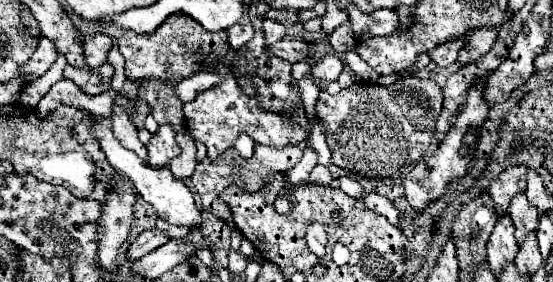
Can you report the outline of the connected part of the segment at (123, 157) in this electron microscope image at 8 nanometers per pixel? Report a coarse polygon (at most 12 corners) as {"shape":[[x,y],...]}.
{"shape":[[92,116],[92,134],[162,220],[200,226],[190,188],[168,166],[148,166],[124,148],[110,118]]}

